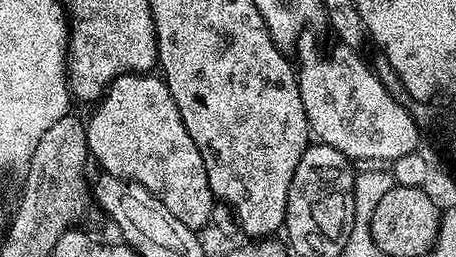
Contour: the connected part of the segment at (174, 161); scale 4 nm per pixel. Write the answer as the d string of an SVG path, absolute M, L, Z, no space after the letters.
M160 74L121 75L109 84L108 90L92 109L93 116L85 123L85 136L90 156L101 166L100 170L143 185L155 193L155 197L159 197L159 201L163 201L163 205L167 205L183 225L194 229L205 227L212 217L215 200L203 169L203 157L199 157L199 149L195 149L195 141L191 141L191 133L187 133L183 117L179 117L179 109L175 109L175 101Z

